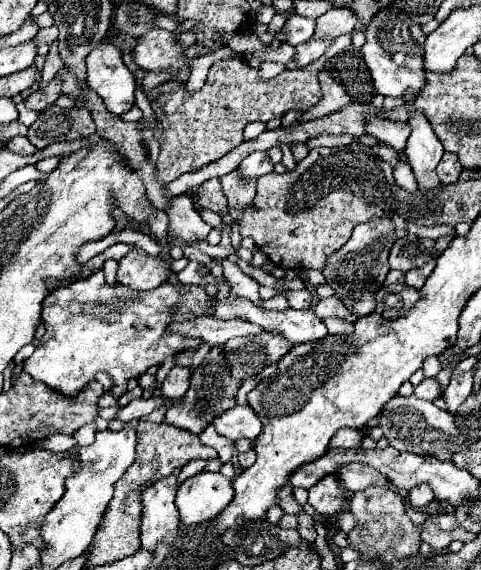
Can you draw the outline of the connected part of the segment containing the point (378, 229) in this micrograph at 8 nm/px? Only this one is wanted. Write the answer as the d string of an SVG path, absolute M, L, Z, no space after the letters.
M389 217L371 219L369 223L357 225L353 229L351 239L345 243L345 247L341 247L337 253L333 253L327 259L327 267L323 269L323 275L327 277L329 285L333 287L335 297L341 299L345 303L345 307L349 307L359 317L373 313L375 293L383 285L383 281L389 273L387 257L393 247L393 239L395 239L395 225Z

